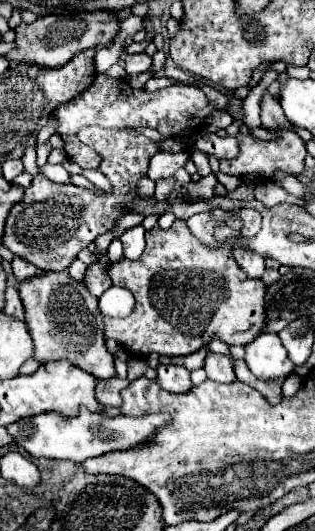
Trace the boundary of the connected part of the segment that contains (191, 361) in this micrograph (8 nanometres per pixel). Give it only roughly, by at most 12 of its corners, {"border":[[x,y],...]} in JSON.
{"border":[[202,347],[194,355],[166,357],[162,363],[184,365],[188,371],[202,367],[208,347]]}

